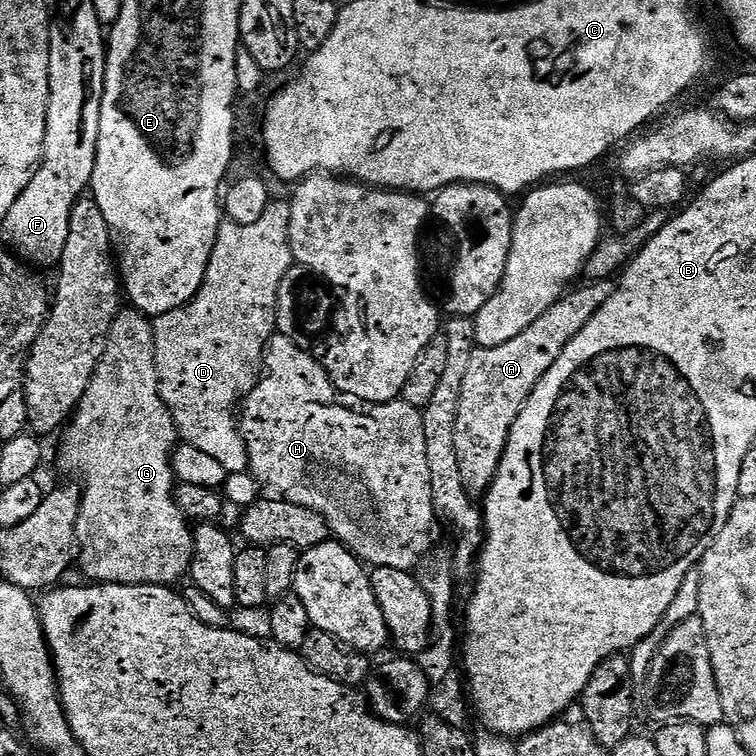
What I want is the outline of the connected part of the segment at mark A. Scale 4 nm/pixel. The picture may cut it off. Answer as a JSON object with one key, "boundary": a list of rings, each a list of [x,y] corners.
{"boundary":[[[597,280],[595,282],[584,282],[581,288],[573,287],[571,291],[563,295],[560,300],[552,306],[536,322],[510,342],[504,342],[493,348],[477,347],[475,354],[470,358],[470,366],[466,370],[466,378],[462,381],[462,398],[458,406],[458,426],[454,426],[454,450],[458,450],[458,470],[462,473],[462,486],[466,486],[468,495],[480,498],[487,493],[489,486],[494,482],[498,474],[498,466],[502,462],[502,454],[506,450],[508,435],[512,424],[518,418],[518,414],[526,406],[528,395],[538,386],[540,379],[558,362],[562,350],[594,318],[594,314],[610,298],[614,291],[612,280]]]}

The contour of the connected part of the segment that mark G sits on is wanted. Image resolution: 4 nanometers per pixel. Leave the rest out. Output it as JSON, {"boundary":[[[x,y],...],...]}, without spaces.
{"boundary":[[[121,310],[110,326],[110,334],[106,342],[106,350],[94,370],[94,378],[90,386],[86,386],[86,394],[82,394],[82,402],[77,406],[75,413],[63,433],[64,441],[60,444],[60,464],[68,472],[73,472],[82,485],[80,494],[80,513],[76,527],[76,546],[78,549],[78,568],[85,572],[89,581],[98,584],[163,584],[165,586],[179,585],[179,580],[189,575],[192,571],[192,555],[194,542],[192,534],[193,525],[187,516],[184,516],[176,501],[176,487],[178,481],[172,472],[172,453],[178,447],[178,429],[171,410],[162,402],[158,370],[154,358],[154,334],[152,333],[152,320],[143,312],[135,310]]]}

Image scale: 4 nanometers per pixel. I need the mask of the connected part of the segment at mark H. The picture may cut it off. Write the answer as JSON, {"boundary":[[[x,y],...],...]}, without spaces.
{"boundary":[[[279,334],[273,335],[268,342],[268,351],[264,358],[266,371],[254,386],[249,396],[244,397],[242,407],[238,412],[240,431],[244,433],[246,450],[248,451],[248,466],[251,475],[259,481],[265,489],[273,488],[273,493],[279,494],[291,504],[306,506],[322,518],[326,518],[329,531],[339,543],[350,549],[365,565],[372,568],[393,568],[403,572],[412,572],[429,555],[428,547],[432,544],[432,527],[437,527],[438,517],[434,506],[434,490],[430,486],[430,465],[426,459],[426,430],[424,429],[424,413],[421,409],[407,404],[402,398],[392,400],[388,404],[375,405],[376,416],[359,416],[340,404],[332,404],[338,399],[338,393],[328,371],[319,359],[312,357],[313,353],[306,348],[300,348],[290,338]]]}

